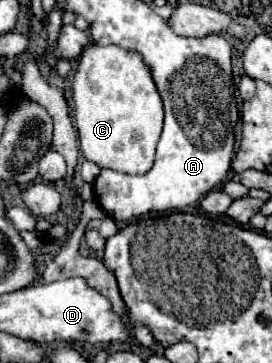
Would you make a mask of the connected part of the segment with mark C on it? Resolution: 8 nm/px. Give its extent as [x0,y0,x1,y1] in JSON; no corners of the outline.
[73,44,163,174]

